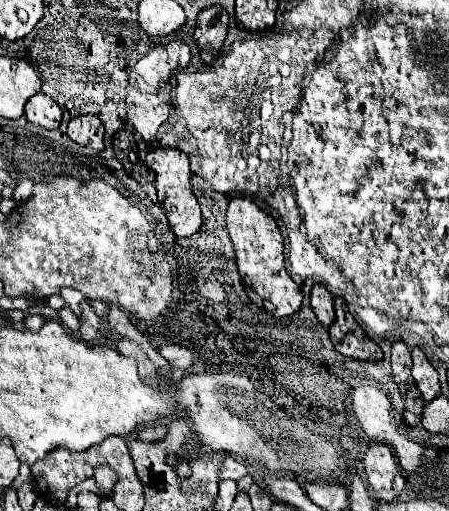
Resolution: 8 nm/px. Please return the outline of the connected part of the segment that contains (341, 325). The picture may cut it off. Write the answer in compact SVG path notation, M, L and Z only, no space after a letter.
M335 297L337 319L329 327L335 349L347 357L361 357L363 361L379 361L383 357L379 345L367 337L355 317L349 313L343 297Z

